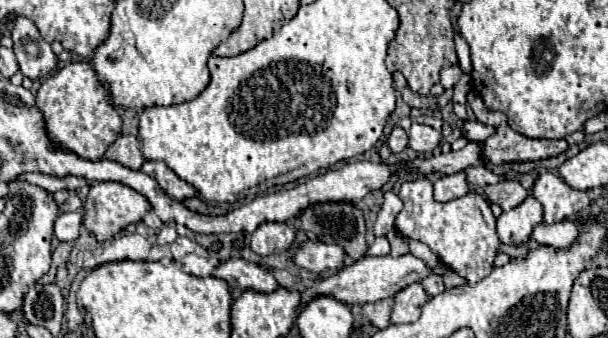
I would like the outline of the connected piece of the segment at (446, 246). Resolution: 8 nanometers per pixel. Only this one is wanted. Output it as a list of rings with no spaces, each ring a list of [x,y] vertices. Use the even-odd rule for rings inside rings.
[[[427,178],[403,182],[397,194],[403,200],[403,210],[395,218],[395,228],[403,238],[413,238],[431,248],[439,262],[457,272],[467,284],[477,284],[493,270],[493,260],[499,252],[499,236],[495,232],[495,216],[485,196],[469,192],[445,204],[435,202],[433,184]]]

